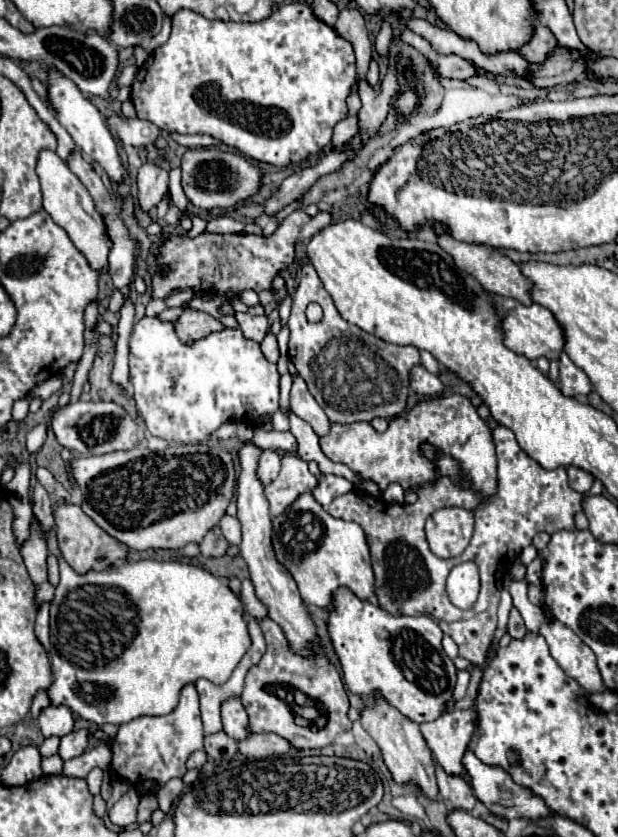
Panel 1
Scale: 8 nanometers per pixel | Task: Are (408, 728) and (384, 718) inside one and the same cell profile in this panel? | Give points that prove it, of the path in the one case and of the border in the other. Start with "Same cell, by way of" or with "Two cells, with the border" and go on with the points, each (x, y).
Same cell, by way of (399, 720)

